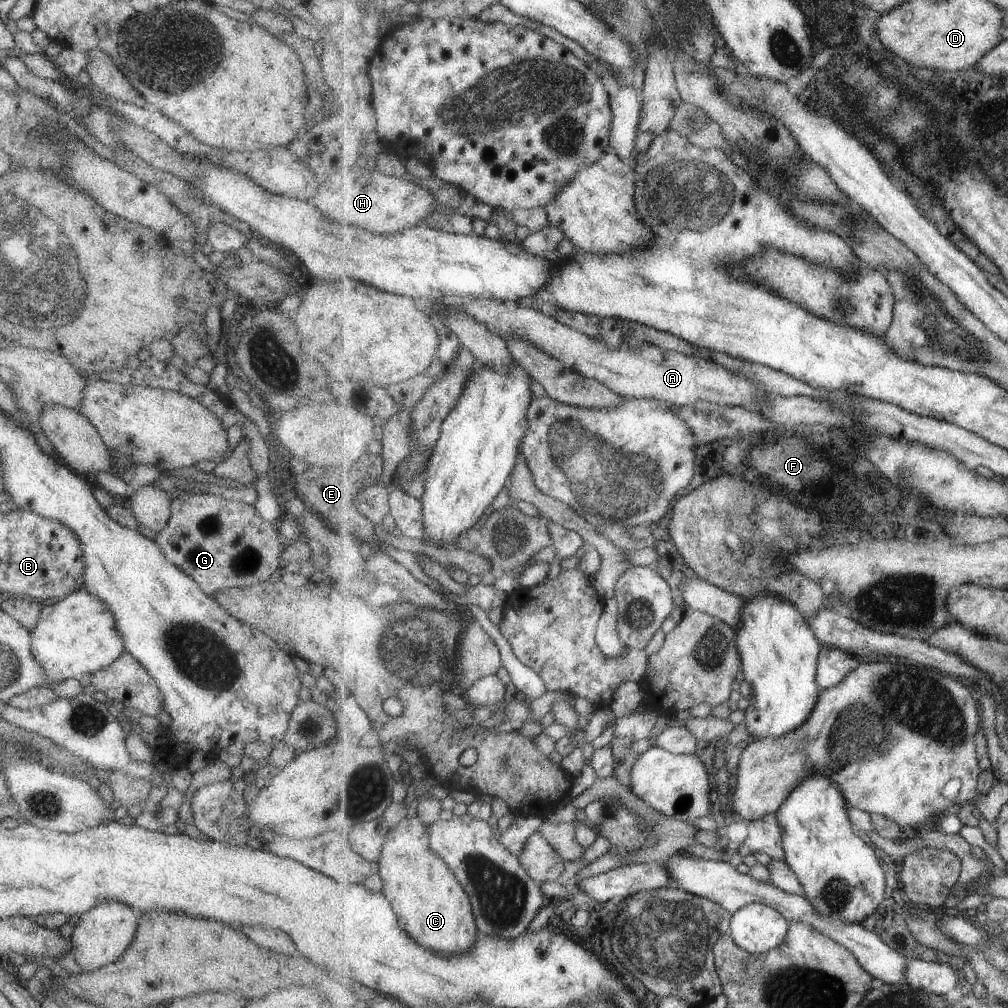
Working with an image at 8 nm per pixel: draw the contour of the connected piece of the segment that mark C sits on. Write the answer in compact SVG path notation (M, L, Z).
M411 812L391 827L378 864L378 882L383 884L383 892L391 900L401 926L413 940L445 956L475 948L480 930L471 897L451 866L431 848L430 826L423 824L421 817Z

